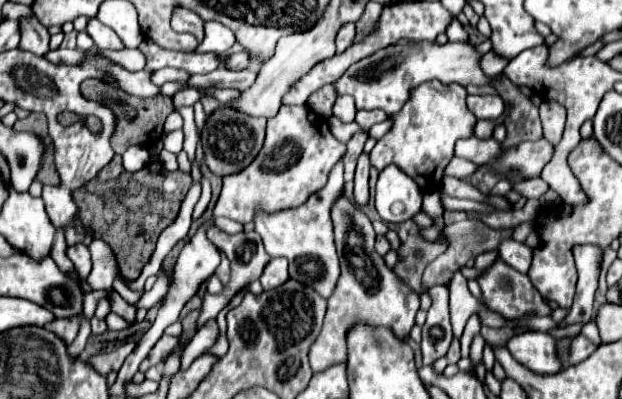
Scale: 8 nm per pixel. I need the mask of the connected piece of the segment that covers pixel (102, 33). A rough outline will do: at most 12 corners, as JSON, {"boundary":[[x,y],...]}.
{"boundary":[[97,19],[85,31],[99,49],[123,49],[123,43]]}

